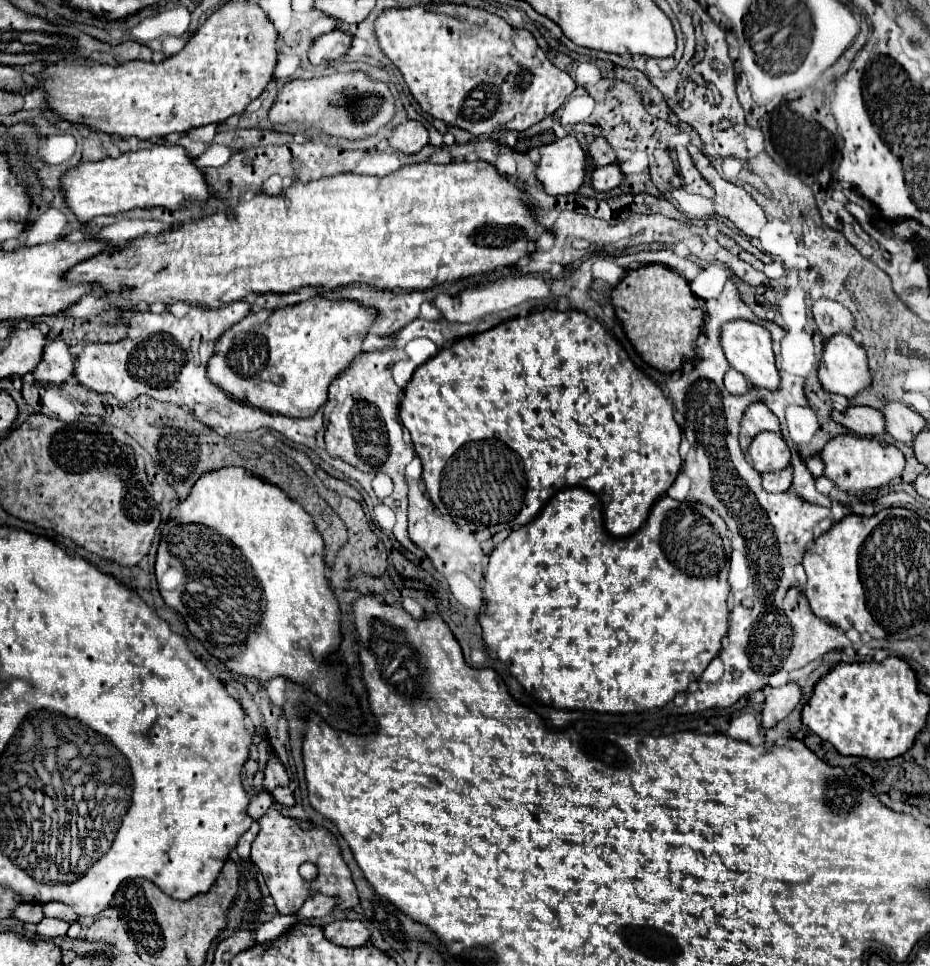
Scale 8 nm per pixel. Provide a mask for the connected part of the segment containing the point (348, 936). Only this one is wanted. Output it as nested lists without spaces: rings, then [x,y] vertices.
[[[333,921],[323,927],[325,937],[341,947],[363,947],[369,943],[369,929],[361,921]]]

